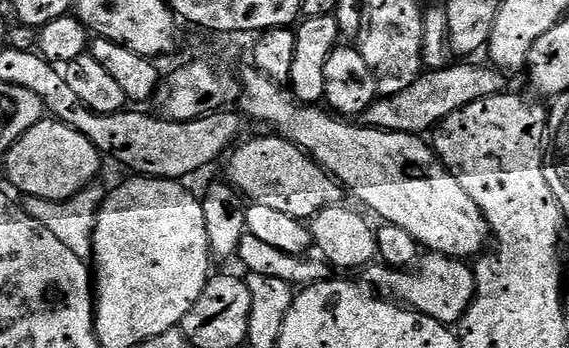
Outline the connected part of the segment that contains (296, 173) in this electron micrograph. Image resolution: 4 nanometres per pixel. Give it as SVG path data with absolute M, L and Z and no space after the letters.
M278 134L267 135L271 136L259 136L248 144L240 143L226 157L226 183L250 203L270 206L281 214L289 214L294 220L307 222L320 209L334 207L337 202L335 195L341 192L339 181L290 140L284 140Z

